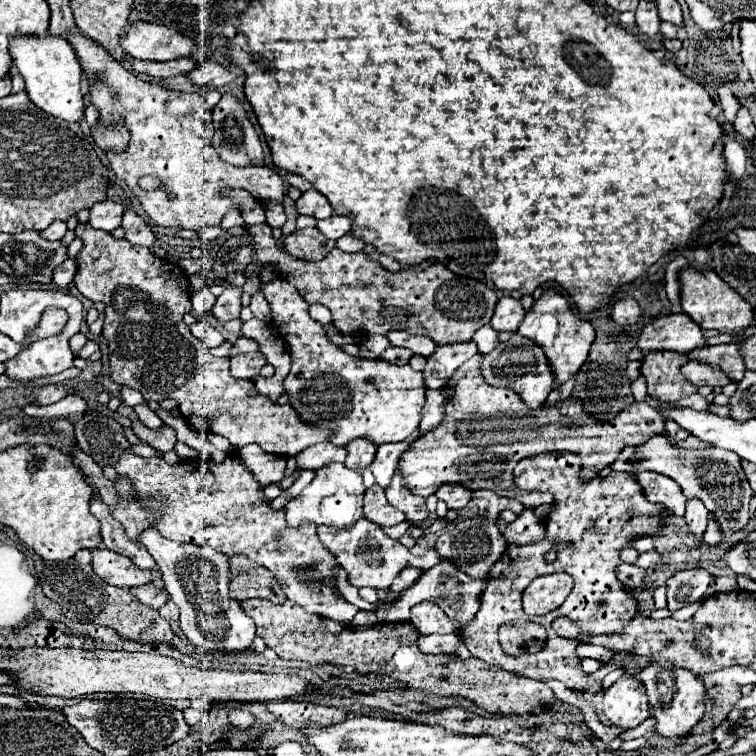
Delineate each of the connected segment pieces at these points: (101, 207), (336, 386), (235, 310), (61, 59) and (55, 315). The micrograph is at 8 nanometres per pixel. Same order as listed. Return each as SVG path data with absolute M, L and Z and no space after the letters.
M104 199L104 201L98 201L92 205L90 225L94 225L96 229L102 229L102 231L114 231L122 223L122 215L124 215L122 203Z
M280 277L262 281L260 289L270 303L272 321L278 325L274 327L276 333L288 343L292 371L284 379L284 389L290 395L290 405L300 417L316 425L332 427L332 443L336 445L346 445L356 437L366 437L376 445L396 443L404 441L418 429L422 407L426 403L422 371L414 371L410 365L382 365L382 359L346 355L338 345L326 339L320 323L310 319L308 303L292 285L288 285L288 281Z
M224 285L222 295L216 299L216 305L212 309L214 317L222 319L222 321L230 321L230 319L238 319L240 315L240 295L242 289L234 287L234 285Z
M16 35L10 41L12 41L10 43L12 65L24 77L26 93L30 101L50 115L56 115L64 121L78 123L84 117L84 103L80 93L82 67L70 43L64 37L50 37L50 35L44 35L44 37Z
M46 309L40 325L36 327L36 331L32 331L32 337L48 337L52 333L58 333L64 327L64 321L66 317L62 309Z

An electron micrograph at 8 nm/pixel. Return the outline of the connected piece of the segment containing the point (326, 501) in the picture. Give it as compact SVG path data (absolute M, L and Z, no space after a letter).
M344 463L324 465L316 471L314 481L286 505L286 521L290 527L298 527L302 521L312 521L316 525L332 525L338 529L352 527L362 517L362 495L364 483L358 471L348 469Z

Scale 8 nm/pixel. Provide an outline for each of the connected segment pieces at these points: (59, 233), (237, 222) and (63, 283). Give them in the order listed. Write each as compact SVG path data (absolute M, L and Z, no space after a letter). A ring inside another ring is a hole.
M56 219L50 227L46 227L44 231L42 231L42 237L44 239L62 239L64 237L64 233L68 231L68 227L66 227L66 223L64 221L60 221L60 219Z
M234 207L234 209L230 209L228 213L226 213L226 217L222 219L222 223L220 223L220 227L222 229L230 229L232 227L242 227L244 228L246 224L241 216L241 212Z
M70 257L68 261L64 261L60 267L56 267L56 273L52 277L52 283L58 285L58 287L68 287L76 275L76 269L78 269L78 263L76 263L76 257Z

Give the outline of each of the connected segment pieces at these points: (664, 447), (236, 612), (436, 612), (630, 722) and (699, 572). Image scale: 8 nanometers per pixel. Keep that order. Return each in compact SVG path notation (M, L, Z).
M654 435L646 443L636 447L626 447L620 451L618 459L612 463L614 471L656 471L660 475L666 475L674 479L684 495L698 497L710 509L720 523L722 531L734 531L742 529L748 523L748 501L752 497L752 489L748 485L748 479L744 475L744 469L740 465L740 457L736 453L730 453L726 449L718 447L706 447L706 449L682 449L670 441L668 435Z
M156 529L142 537L142 545L158 563L162 581L170 599L180 609L180 629L188 641L202 651L242 651L256 637L254 621L242 611L240 603L230 597L230 557L212 547L198 547L164 539Z
M422 601L412 609L410 623L422 633L448 634L454 631L454 621L446 617L446 613L432 601Z
M624 673L614 685L604 689L602 705L610 723L624 729L636 727L650 717L646 687L630 673Z
M702 567L684 569L666 581L668 587L668 609L676 611L688 603L700 601L706 595L710 573Z

